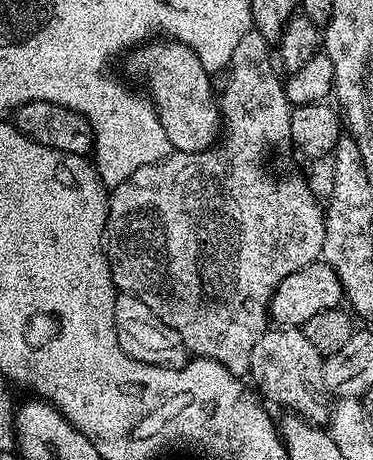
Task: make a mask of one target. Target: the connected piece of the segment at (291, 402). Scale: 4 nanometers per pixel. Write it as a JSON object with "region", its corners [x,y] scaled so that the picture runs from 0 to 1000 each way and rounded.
{"region":[[[788,709],[721,713],[692,748],[681,748],[681,765],[670,774],[670,822],[686,828],[684,846],[721,876],[743,874],[764,883],[764,893],[823,917],[869,922],[885,907],[885,859],[863,826],[869,783],[871,772],[858,770],[831,739],[820,739],[812,715]]]}

